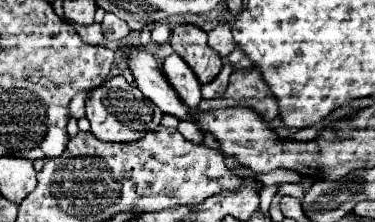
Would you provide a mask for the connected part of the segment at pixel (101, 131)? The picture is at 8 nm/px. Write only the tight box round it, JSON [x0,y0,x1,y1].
[86,79,160,143]

